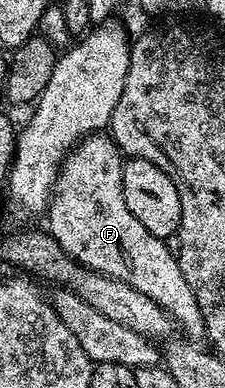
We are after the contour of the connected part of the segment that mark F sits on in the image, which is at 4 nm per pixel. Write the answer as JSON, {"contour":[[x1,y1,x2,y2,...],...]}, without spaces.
{"contour":[[98,132,88,134,87,137,78,142,77,149,73,150,61,166,60,172,57,173,57,185,53,188,53,197,49,199,49,208,47,211,47,219,49,218,48,233,53,235,53,239,59,244,59,248,63,248,63,252,67,252,80,266,86,266,89,270,94,270,100,274,106,274,112,278,123,280,127,284,131,284,131,288,139,288,139,292,143,292,143,296,151,296,151,300,155,300,155,304,159,304,173,318,174,323,179,327,180,333,189,340,201,340,206,337,205,321,203,320,203,312,199,312,199,300,195,300,195,292,191,292,191,284,187,284,187,276,183,276,183,272,177,263,177,254,169,251,166,239,151,236,151,232,147,232,147,228,143,228,143,224,139,224,139,220,135,220,135,216,131,216,131,212,127,208,127,200,123,200,123,155,108,133]]}

